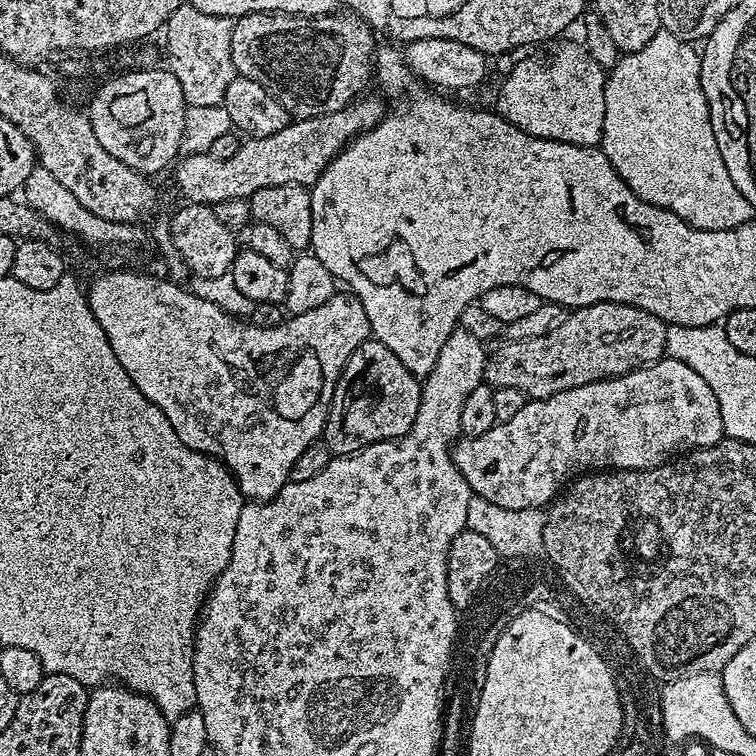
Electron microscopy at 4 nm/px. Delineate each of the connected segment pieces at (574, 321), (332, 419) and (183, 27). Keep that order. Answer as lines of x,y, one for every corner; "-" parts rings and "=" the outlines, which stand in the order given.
598,302
594,306
571,309
562,326
542,334
542,338
513,340
489,355
484,379
493,388
522,390
529,400
550,398
574,386
586,386
609,378
624,378
635,368
656,364
666,356
668,325
638,306
=
369,338
365,344
358,346
358,350
354,350
354,354
350,354
338,378
332,405
328,408
328,417
324,423
323,443
327,444
333,456
353,456
374,442
397,440
398,437
405,436
414,426
414,418
418,418
421,387
418,377
410,374
410,370
406,370
406,366
398,362
391,350
386,350
380,340
=
190,2
178,6
170,14
162,29
164,44
168,47
166,67
178,78
182,86
184,103
188,106
218,106
226,98
226,86
238,75
232,55
230,38
232,37
233,17
202,14

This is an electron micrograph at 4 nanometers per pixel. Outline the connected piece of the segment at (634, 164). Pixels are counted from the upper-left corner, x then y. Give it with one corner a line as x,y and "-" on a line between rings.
661,30
642,50
621,55
604,81
606,122
602,150
638,198
670,209
695,228
730,230
753,220
754,209
746,202
742,190
734,186
726,162
722,162
722,150
718,150
718,138
714,138
708,99
700,81
701,53
692,48
695,47
689,41

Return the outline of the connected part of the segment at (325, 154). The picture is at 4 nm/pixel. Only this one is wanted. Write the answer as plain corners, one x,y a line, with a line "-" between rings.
361,95
342,110
334,110
325,116
311,116
308,120
293,119
282,130
278,130
278,134
270,134
266,138
253,136
245,139
240,145
238,154
225,160
214,158
207,152
185,155
175,165
176,184
180,187
181,194
185,196
183,199
189,204
211,206
227,199
248,200
255,192
266,186
315,184
326,170
328,163
346,145
352,143
361,132
370,131
384,116
385,101
379,95
376,95
377,97
368,95

